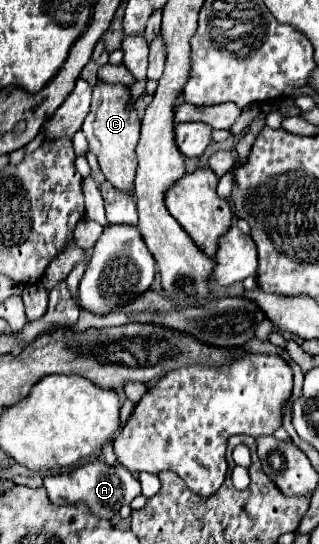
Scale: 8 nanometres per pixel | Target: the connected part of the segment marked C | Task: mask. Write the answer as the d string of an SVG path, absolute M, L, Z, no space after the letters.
M96 84L92 106L82 124L82 132L88 140L90 152L96 154L106 180L120 192L132 192L138 168L136 144L140 138L140 118L136 108L130 104L128 88L120 84Z

